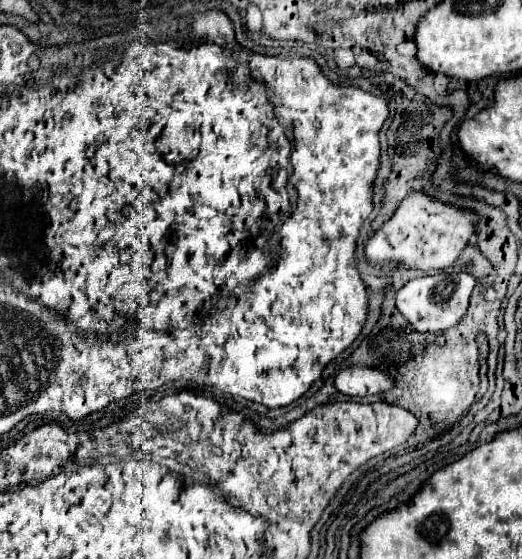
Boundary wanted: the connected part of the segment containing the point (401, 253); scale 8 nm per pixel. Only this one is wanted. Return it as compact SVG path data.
M425 191L409 193L391 219L371 235L365 245L365 257L369 263L387 265L387 263L401 263L411 269L447 269L451 267L463 249L473 239L481 215L473 209L459 209L449 203L443 203L431 197Z

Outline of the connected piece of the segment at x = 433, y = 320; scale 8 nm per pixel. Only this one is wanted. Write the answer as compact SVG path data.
M439 273L413 279L397 293L397 309L417 331L445 331L465 315L475 285L477 279L469 273Z

